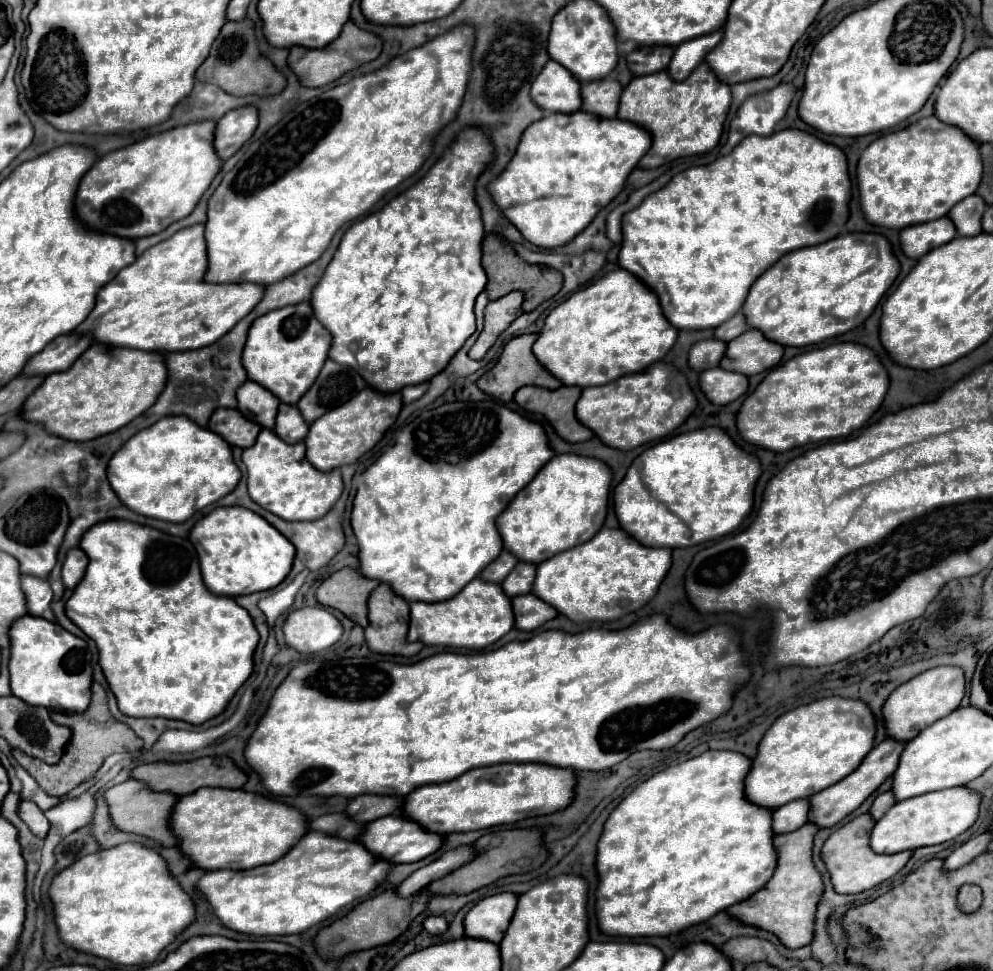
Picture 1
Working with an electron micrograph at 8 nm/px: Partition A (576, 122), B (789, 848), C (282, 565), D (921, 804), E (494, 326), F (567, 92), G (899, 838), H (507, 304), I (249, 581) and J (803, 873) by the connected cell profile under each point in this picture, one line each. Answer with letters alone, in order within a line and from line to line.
A
B J
C I
D G
E H
F

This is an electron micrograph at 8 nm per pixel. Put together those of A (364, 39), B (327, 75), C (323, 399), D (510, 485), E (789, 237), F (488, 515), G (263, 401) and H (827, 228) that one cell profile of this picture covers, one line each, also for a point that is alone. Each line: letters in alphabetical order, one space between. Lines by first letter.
A B
C
D F
E H
G

